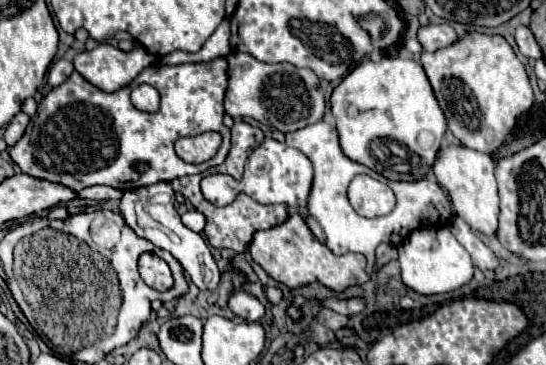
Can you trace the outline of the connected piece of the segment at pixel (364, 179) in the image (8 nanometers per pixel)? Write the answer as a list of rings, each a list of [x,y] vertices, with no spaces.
[[[361,174],[349,184],[349,202],[357,214],[365,218],[375,218],[393,210],[395,196],[386,184]]]

